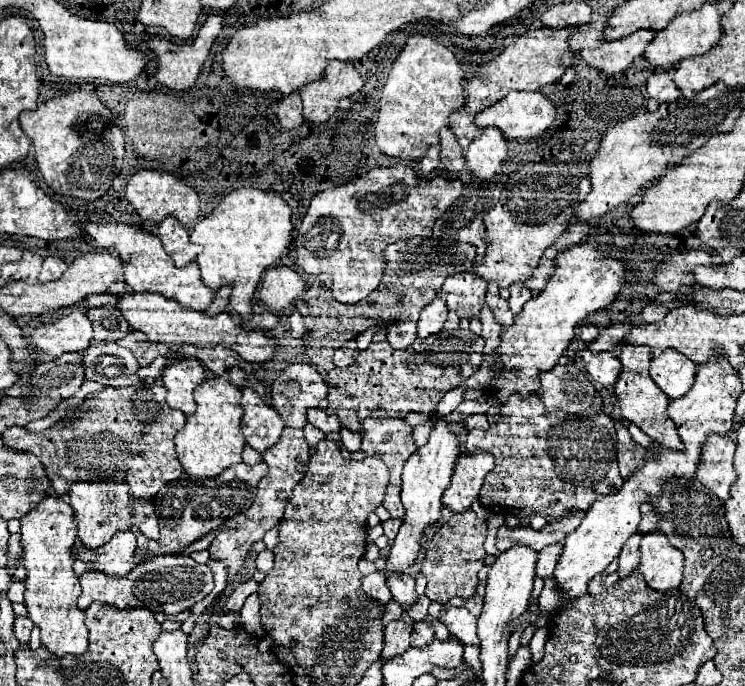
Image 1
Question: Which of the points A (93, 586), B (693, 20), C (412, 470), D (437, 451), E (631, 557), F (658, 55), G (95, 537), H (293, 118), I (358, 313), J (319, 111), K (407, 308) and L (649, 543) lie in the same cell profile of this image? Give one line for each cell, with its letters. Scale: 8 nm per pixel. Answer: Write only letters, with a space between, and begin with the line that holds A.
A
B F
C D
E
G
H
I K
J
L

